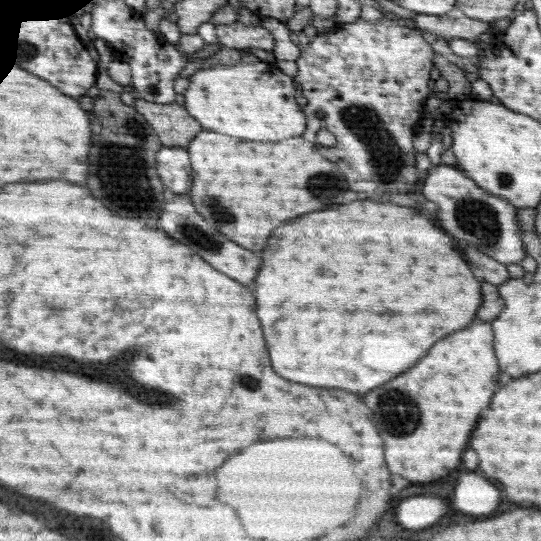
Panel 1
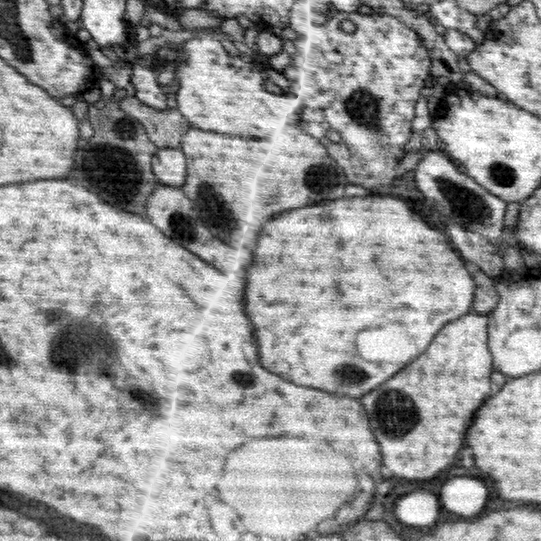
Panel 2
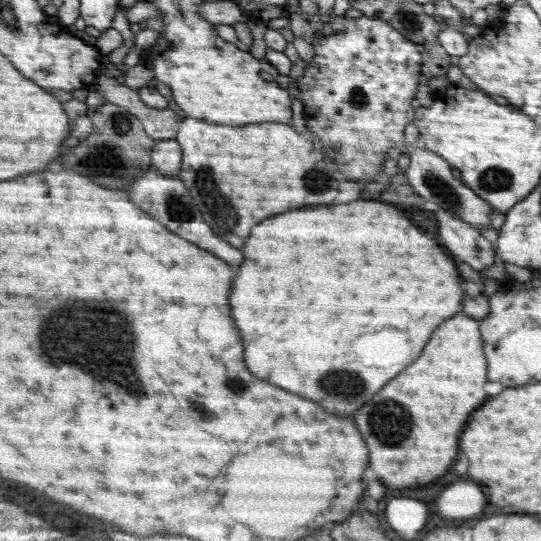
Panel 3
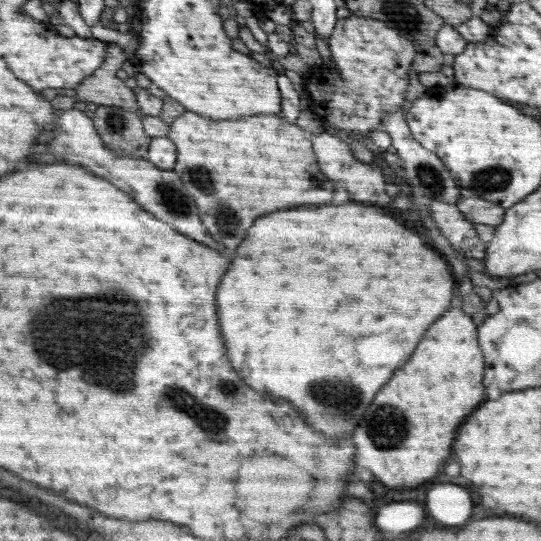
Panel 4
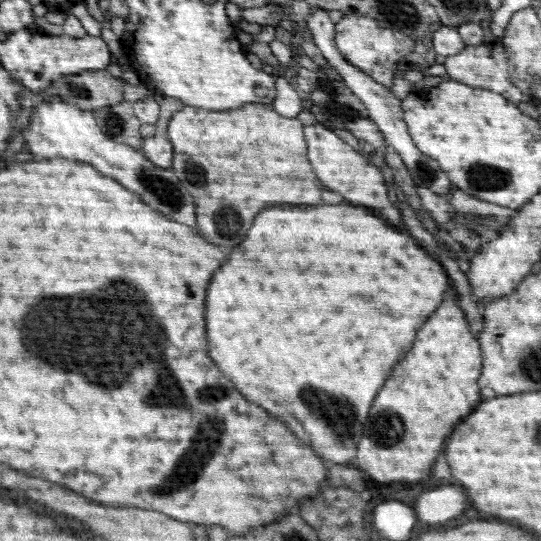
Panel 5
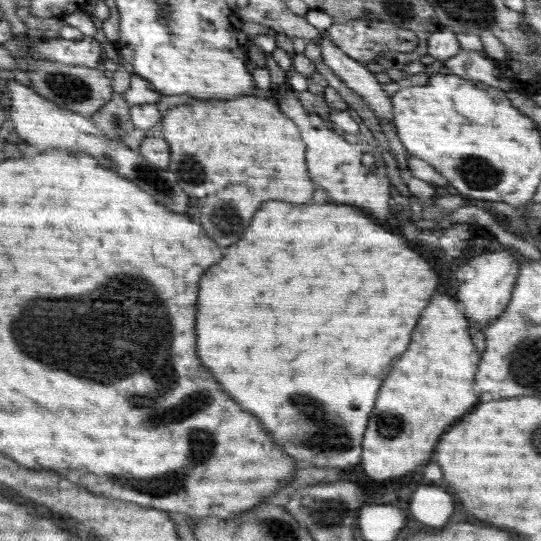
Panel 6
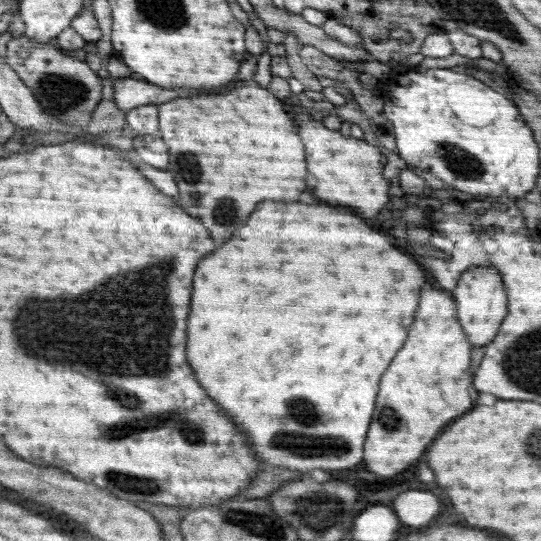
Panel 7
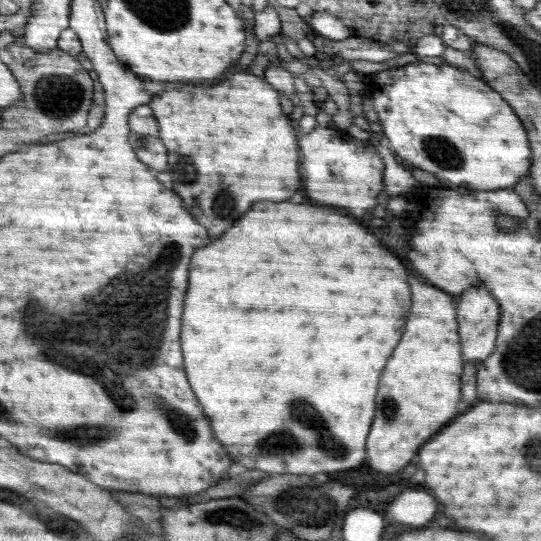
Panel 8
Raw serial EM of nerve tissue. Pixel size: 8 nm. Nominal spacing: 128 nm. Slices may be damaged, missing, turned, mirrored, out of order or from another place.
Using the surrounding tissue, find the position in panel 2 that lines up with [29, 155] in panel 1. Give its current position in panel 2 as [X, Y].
[28, 159]

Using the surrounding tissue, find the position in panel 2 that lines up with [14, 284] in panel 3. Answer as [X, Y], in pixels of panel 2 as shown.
[13, 288]

